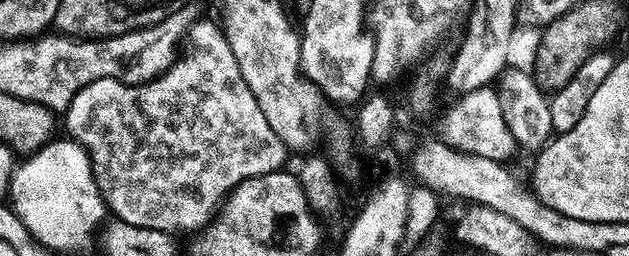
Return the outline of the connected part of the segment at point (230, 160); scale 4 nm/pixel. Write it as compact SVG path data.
M197 21L190 30L190 42L196 51L188 54L174 62L172 67L165 74L160 74L157 78L152 78L149 82L140 82L137 86L131 86L125 82L119 82L113 78L103 78L94 80L94 84L88 84L72 97L72 102L68 105L66 113L63 115L64 122L68 125L71 141L80 143L84 151L88 153L88 159L92 165L92 175L98 184L101 196L106 199L106 206L112 210L117 219L128 224L134 224L138 228L154 228L155 230L166 230L177 232L176 230L192 230L202 228L212 221L218 205L225 196L236 188L239 182L245 182L248 178L269 174L271 170L281 169L285 165L284 154L286 147L282 140L275 135L274 129L270 128L269 121L262 114L254 94L246 86L242 78L241 69L231 52L230 44L224 36L223 29L212 22Z

